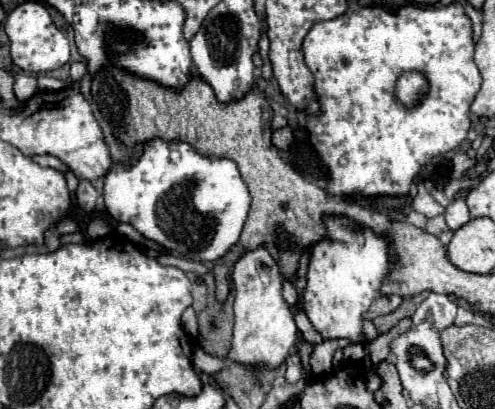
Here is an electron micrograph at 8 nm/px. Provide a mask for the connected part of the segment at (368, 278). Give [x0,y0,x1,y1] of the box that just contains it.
[302,218,392,342]

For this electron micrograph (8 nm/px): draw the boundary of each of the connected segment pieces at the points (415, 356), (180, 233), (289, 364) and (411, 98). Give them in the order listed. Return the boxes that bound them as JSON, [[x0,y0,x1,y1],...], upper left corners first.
[[410,346,434,374],[104,140,250,260],[286,346,302,384],[396,72,428,104]]

